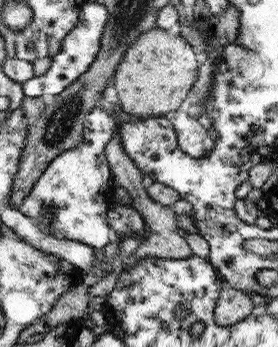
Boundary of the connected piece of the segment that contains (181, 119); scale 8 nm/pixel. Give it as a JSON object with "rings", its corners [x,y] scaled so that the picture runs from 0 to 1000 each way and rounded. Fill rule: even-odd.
{"rings":[[[640,317],[622,363],[637,380],[644,429],[658,441],[727,455],[755,447],[755,438],[770,432],[773,406],[748,389],[745,372],[727,366],[709,340],[683,337],[673,323]]]}

